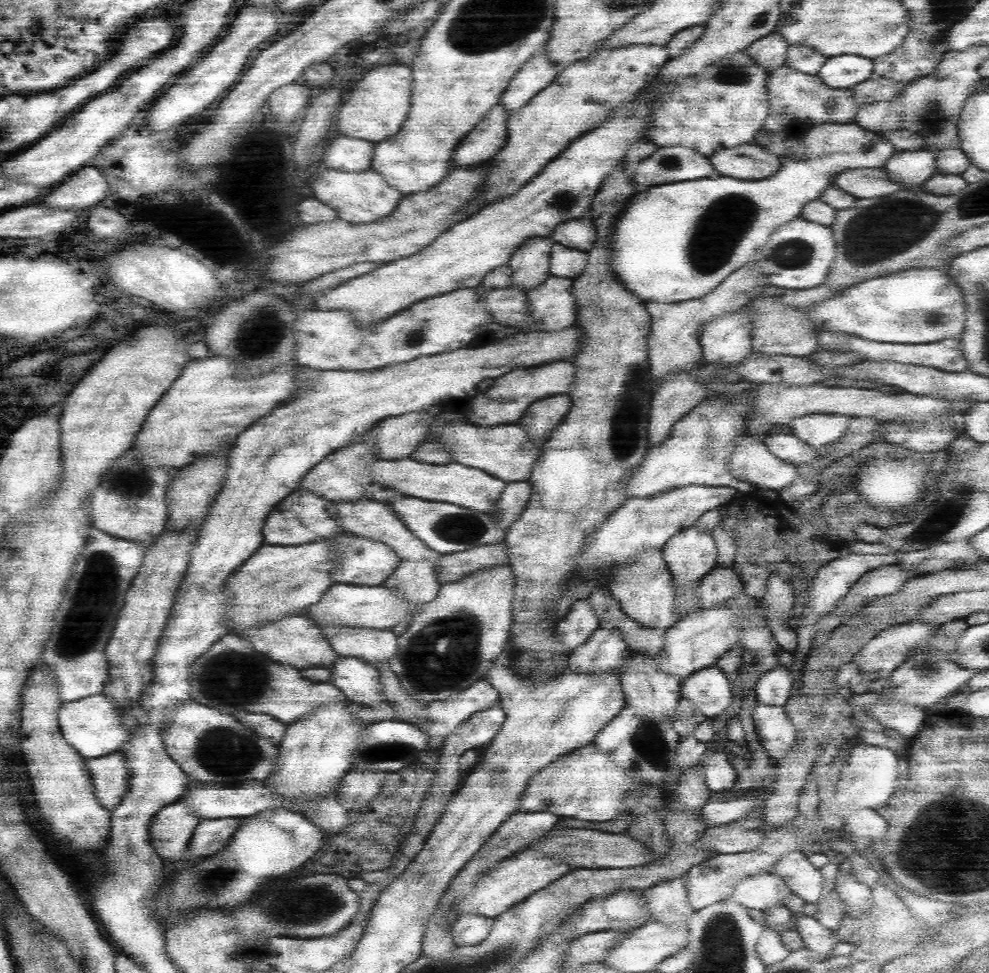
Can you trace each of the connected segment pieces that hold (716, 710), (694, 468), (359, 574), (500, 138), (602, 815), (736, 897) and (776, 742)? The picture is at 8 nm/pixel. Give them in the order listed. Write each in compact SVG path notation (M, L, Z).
M702 668L680 684L680 696L682 700L690 700L700 714L716 718L732 704L734 694L720 668Z
M704 400L704 404L694 408L674 426L668 440L650 448L646 460L642 460L632 474L626 474L626 498L646 498L684 486L726 486L738 490L738 494L756 496L756 486L740 486L740 480L728 470L730 454L740 438L744 438L744 428L746 422L730 406L724 406L724 402L718 400Z
M340 536L340 538L336 538L336 542L340 546L340 562L334 568L334 572L330 574L330 578L336 584L380 586L380 584L384 584L390 578L390 574L400 564L400 558L392 550L392 546L388 546L384 542L370 540L370 538L362 538L362 536Z
M494 106L456 148L452 168L474 168L492 160L508 142L508 116L510 112L504 106Z
M590 744L574 750L572 754L560 756L558 762L552 762L532 776L518 798L518 812L552 812L560 818L586 820L592 824L614 822L618 814L626 812L624 804L614 804L614 800L626 800L628 794L636 794L638 786L640 784L630 776L630 772Z
M756 874L746 876L742 882L736 882L726 900L732 900L748 910L766 910L778 906L782 900L792 896L792 888L784 884L784 880L776 874Z
M758 702L754 710L754 724L758 730L764 730L766 740L762 744L772 760L786 762L786 758L794 754L798 734L786 714L786 706L766 706Z

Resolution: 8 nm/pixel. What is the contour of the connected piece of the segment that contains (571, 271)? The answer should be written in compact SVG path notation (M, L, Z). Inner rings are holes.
M554 244L550 250L550 274L552 278L576 280L588 268L588 254L562 244Z

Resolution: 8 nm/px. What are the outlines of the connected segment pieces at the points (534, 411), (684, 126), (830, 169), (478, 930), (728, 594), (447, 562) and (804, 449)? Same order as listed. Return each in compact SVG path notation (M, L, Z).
M568 394L564 396L548 396L538 402L534 402L528 408L528 414L518 422L524 426L532 442L544 444L550 434L564 422L564 418L570 414L572 400Z
M740 52L714 62L694 78L684 78L654 102L650 128L644 136L646 142L654 142L660 148L690 148L698 154L714 154L720 148L752 142L756 134L764 130L770 112L766 92L770 74L772 72L764 72L746 52Z
M820 124L820 126L812 126L810 130L806 130L806 134L798 136L798 142L802 142L798 146L798 150L794 150L788 156L782 156L780 162L780 170L776 174L772 174L770 178L762 178L762 180L740 180L740 178L726 178L726 176L718 176L718 178L700 178L700 180L684 180L684 182L672 182L672 184L662 184L662 186L652 186L652 188L642 188L642 192L638 192L632 200L630 206L626 206L622 218L618 218L618 224L614 226L614 242L612 242L612 256L610 256L610 270L618 276L618 280L622 282L622 286L628 288L630 294L634 294L636 298L640 298L642 302L656 302L656 304L680 304L680 302L690 302L696 298L704 298L710 292L714 292L730 274L734 274L736 270L744 268L750 264L750 258L762 250L762 246L768 244L770 236L774 234L774 230L778 230L778 226L784 226L790 220L800 218L802 208L812 202L812 200L822 200L822 194L834 186L834 180L840 172L846 170L880 170L886 160L898 152L898 148L890 142L886 142L882 136L878 136L876 132L870 132L858 124Z
M462 914L454 926L452 926L452 936L458 946L478 946L484 942L492 928L494 928L494 918L488 916L478 916L478 914Z
M718 566L698 584L698 608L718 608L742 588L744 584L740 584L732 568Z
M506 542L478 546L478 548L470 548L466 552L456 552L456 554L448 554L448 556L442 554L438 558L436 574L442 584L458 582L460 578L466 578L466 574L480 572L488 566L498 566L506 558L510 558Z
M778 432L778 434L768 434L764 444L772 454L778 458L790 462L790 464L812 464L816 460L816 452L810 444L806 444L802 438L790 432Z

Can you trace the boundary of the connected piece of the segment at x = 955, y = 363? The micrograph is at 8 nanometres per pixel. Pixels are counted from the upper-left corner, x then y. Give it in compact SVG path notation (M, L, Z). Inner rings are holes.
M818 334L818 344L820 350L830 350L830 352L854 352L860 354L870 362L902 362L902 364L912 364L912 366L928 366L928 368L938 368L946 372L964 372L968 370L968 360L964 356L960 338L954 340L942 340L942 342L930 342L930 344L886 344L886 342L872 342L864 338L854 338L854 336L838 336L838 334Z

